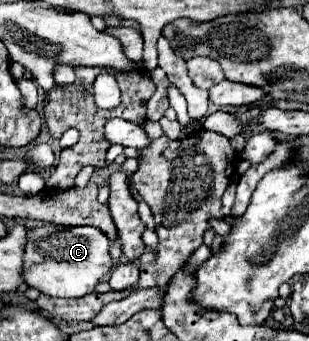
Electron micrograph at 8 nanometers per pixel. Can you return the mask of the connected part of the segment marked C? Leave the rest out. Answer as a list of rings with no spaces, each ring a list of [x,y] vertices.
[[[39,224],[29,230],[23,256],[23,278],[29,286],[57,298],[81,298],[91,294],[101,278],[113,268],[109,238],[93,226]]]

